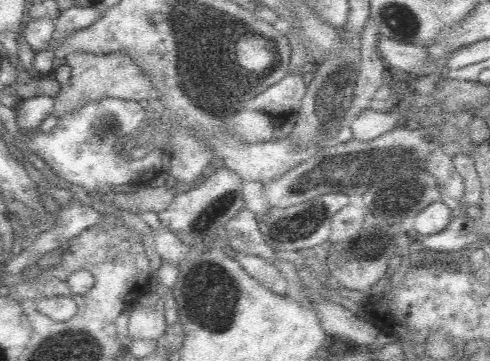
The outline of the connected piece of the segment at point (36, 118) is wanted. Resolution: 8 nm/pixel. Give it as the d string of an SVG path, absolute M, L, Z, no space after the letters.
M34 96L30 100L20 100L16 104L16 114L18 114L18 126L22 132L34 132L38 126L54 112L56 98L48 96Z

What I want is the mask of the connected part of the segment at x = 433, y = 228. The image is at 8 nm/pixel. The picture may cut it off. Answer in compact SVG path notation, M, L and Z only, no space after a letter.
M432 202L424 210L418 212L418 216L412 220L412 230L418 238L428 238L438 232L442 232L454 218L454 212L444 202Z

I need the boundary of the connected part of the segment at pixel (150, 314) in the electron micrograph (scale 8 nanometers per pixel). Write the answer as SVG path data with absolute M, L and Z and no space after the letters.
M150 302L150 308L138 308L130 316L130 324L128 324L130 342L134 342L134 340L158 340L166 332L166 328L168 328L168 324L166 324L164 314L154 312L152 302Z

